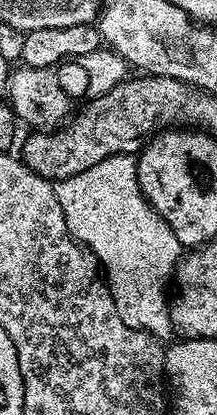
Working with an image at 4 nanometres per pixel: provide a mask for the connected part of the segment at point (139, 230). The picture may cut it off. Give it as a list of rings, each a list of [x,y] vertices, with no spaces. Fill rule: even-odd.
[[[129,153],[109,156],[78,175],[57,181],[54,193],[60,202],[60,210],[64,210],[64,222],[71,236],[89,248],[98,261],[122,321],[130,328],[139,328],[152,336],[165,338],[171,335],[166,279],[175,275],[184,246],[176,234],[172,234],[168,222],[160,219],[153,206],[144,198],[139,186],[137,159]]]

